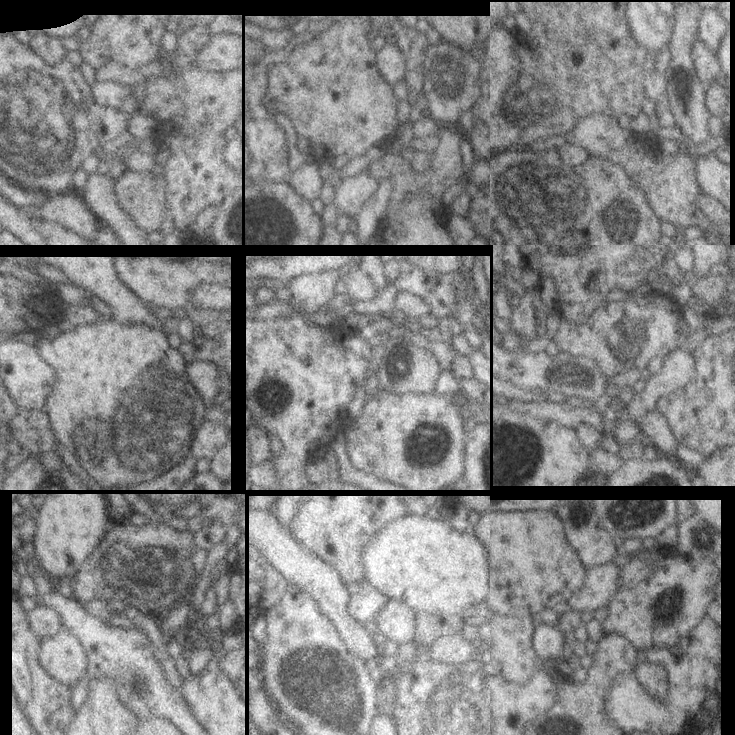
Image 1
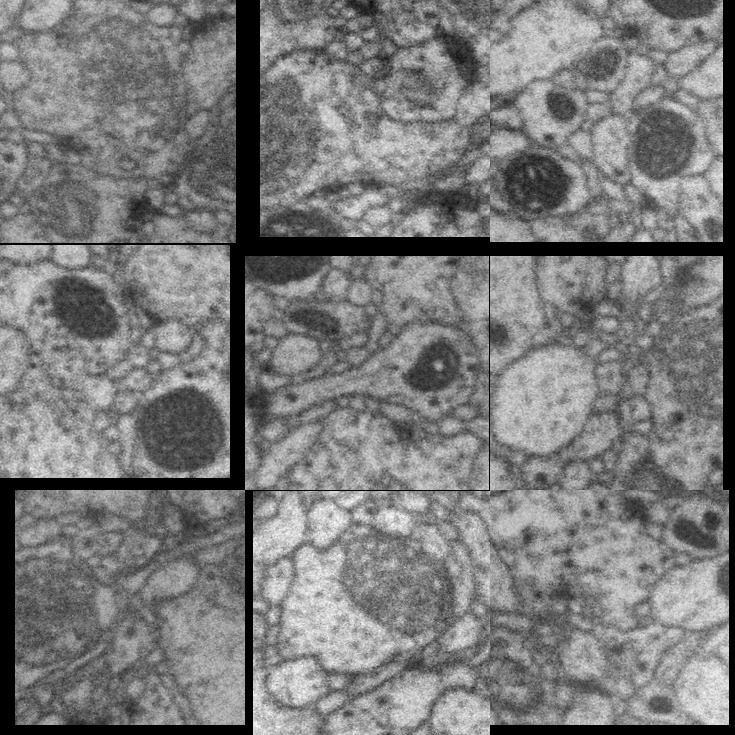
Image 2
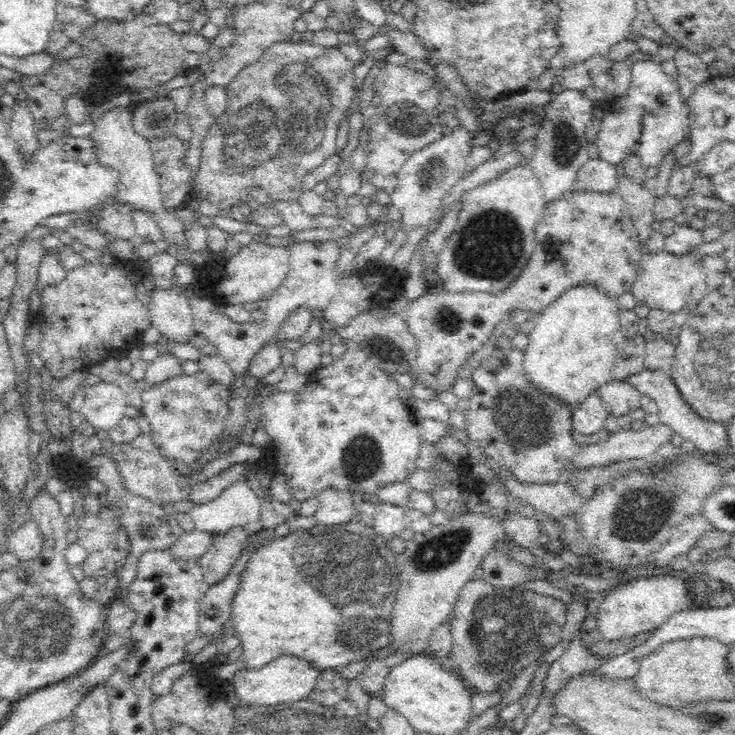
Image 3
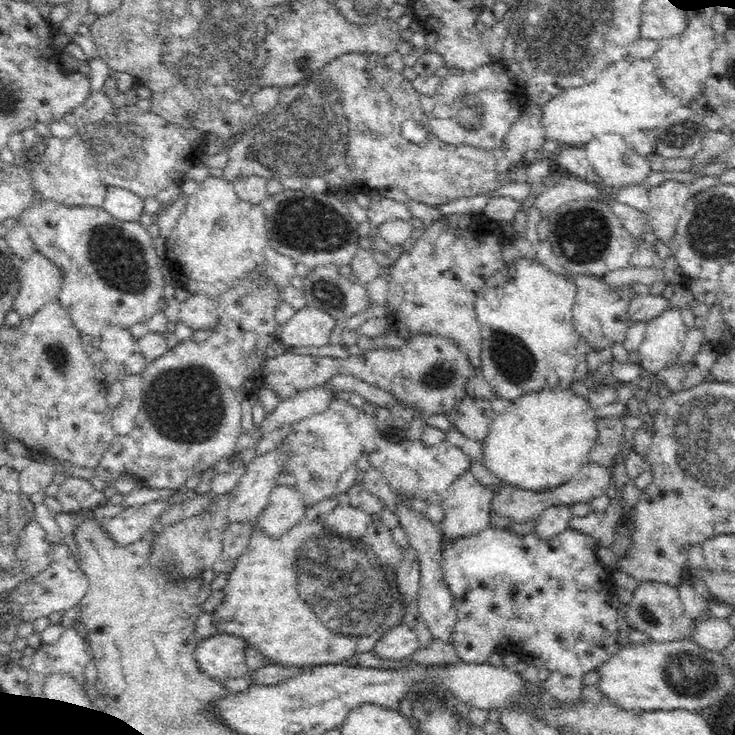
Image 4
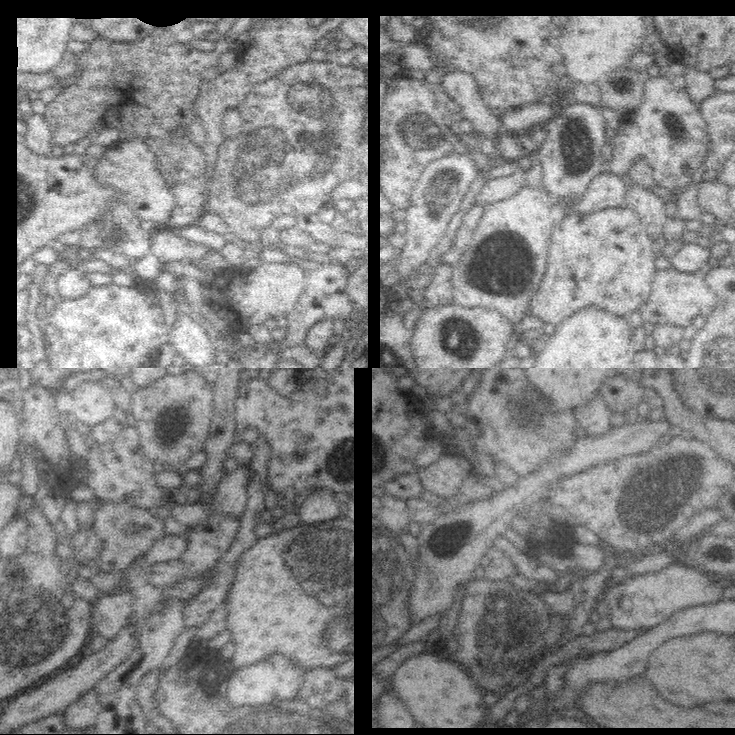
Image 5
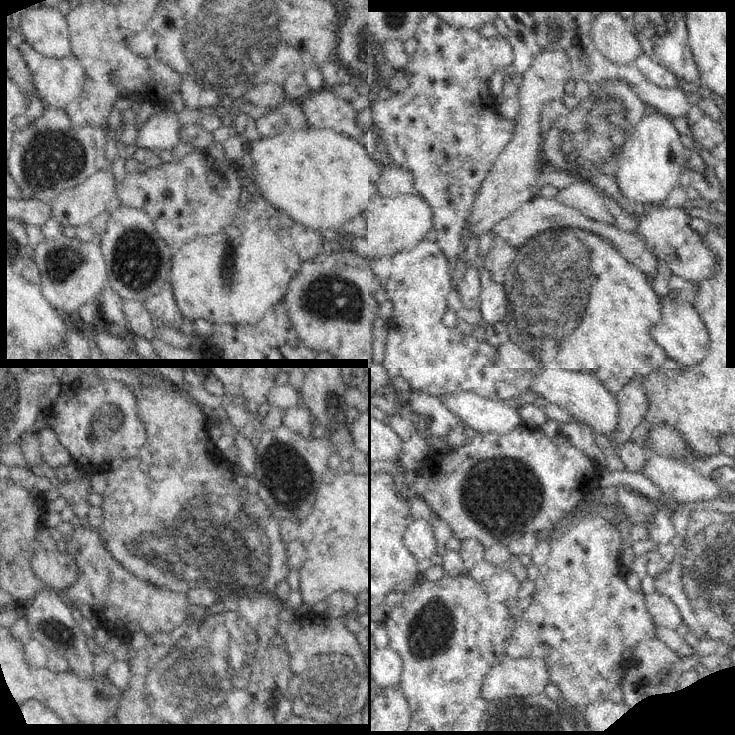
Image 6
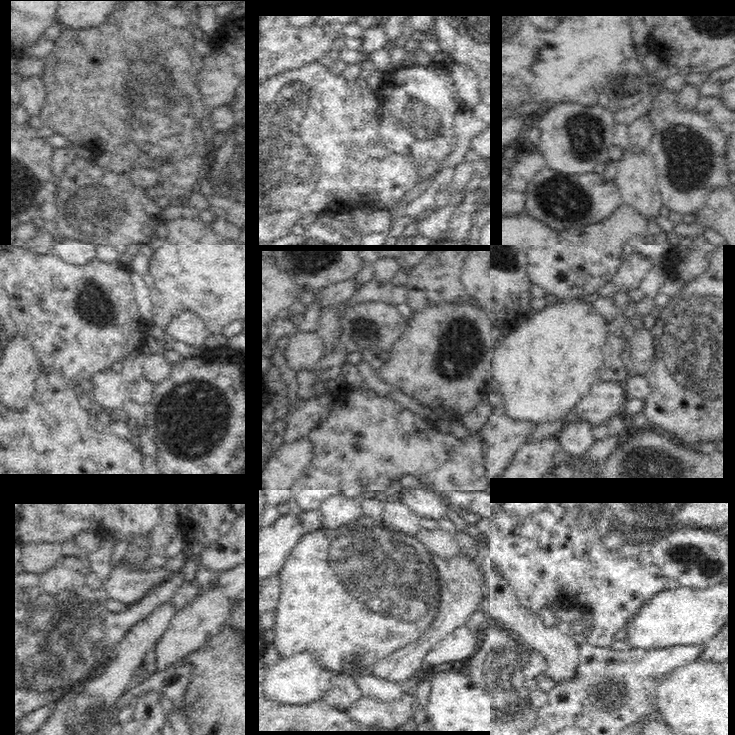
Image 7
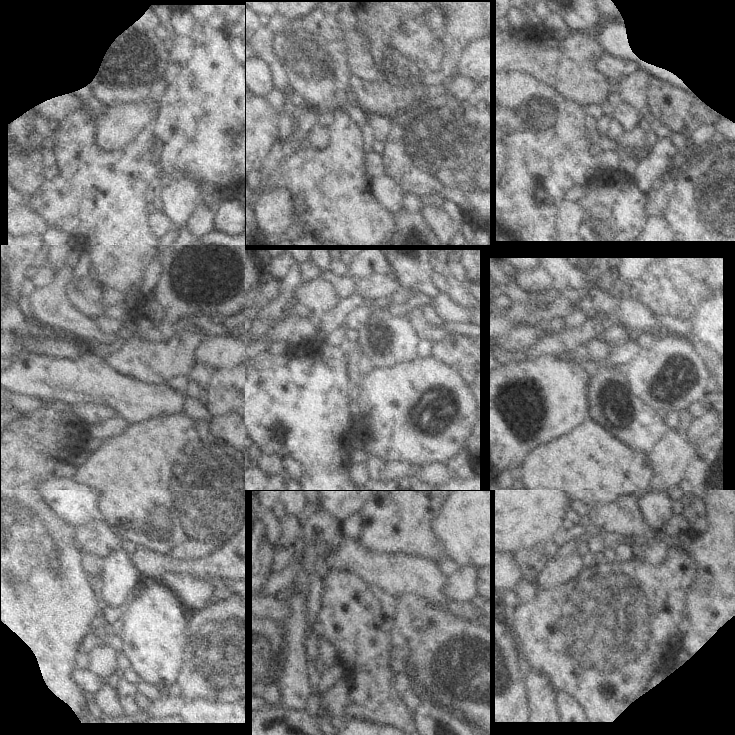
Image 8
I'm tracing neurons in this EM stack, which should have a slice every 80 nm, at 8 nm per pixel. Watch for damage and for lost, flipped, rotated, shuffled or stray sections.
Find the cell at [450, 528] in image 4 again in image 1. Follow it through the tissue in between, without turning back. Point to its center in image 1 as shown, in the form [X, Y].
[337, 517]

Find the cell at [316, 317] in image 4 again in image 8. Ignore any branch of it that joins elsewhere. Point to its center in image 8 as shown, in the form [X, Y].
[318, 296]

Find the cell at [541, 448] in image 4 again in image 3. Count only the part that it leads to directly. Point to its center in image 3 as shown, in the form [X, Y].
[576, 342]

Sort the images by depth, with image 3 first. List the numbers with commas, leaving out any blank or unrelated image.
3, 5, 1, 8, 7, 6, 2, 4

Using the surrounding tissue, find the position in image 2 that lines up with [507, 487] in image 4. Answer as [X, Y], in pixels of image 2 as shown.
[518, 461]

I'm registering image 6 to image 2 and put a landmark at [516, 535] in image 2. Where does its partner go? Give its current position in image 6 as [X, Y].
[464, 169]

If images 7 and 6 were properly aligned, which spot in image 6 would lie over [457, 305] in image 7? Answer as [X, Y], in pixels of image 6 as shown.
[284, 316]

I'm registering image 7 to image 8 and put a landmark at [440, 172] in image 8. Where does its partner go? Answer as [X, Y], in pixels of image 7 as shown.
[276, 202]

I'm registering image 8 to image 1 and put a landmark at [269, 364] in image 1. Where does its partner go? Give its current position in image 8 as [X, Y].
[262, 403]

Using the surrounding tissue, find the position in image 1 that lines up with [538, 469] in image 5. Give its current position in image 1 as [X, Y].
[307, 561]

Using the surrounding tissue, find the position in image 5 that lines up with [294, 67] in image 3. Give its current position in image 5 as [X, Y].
[311, 85]

